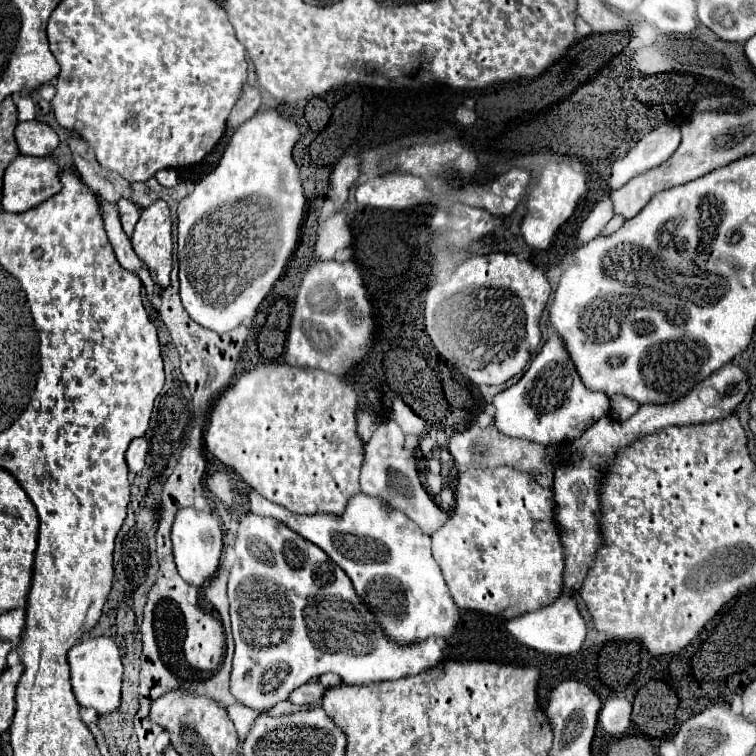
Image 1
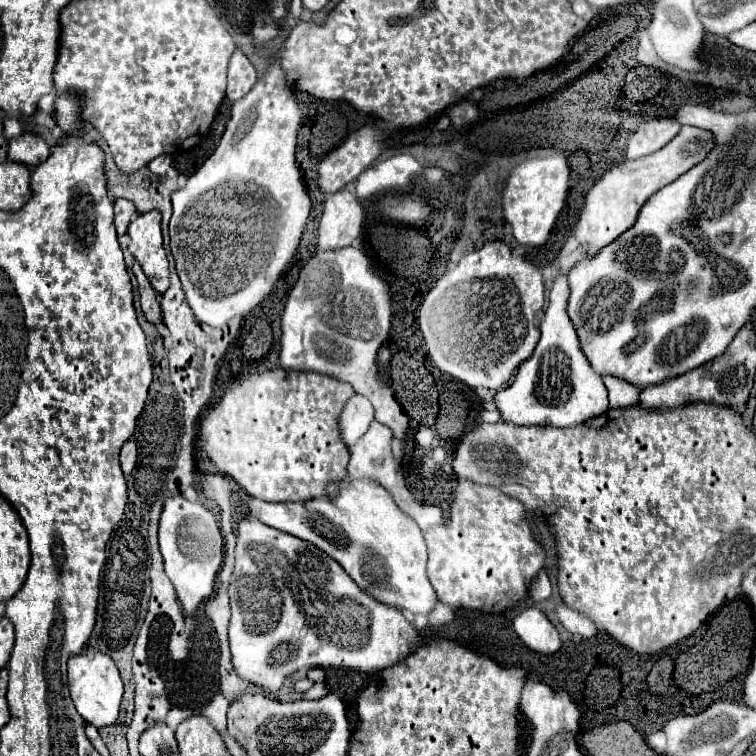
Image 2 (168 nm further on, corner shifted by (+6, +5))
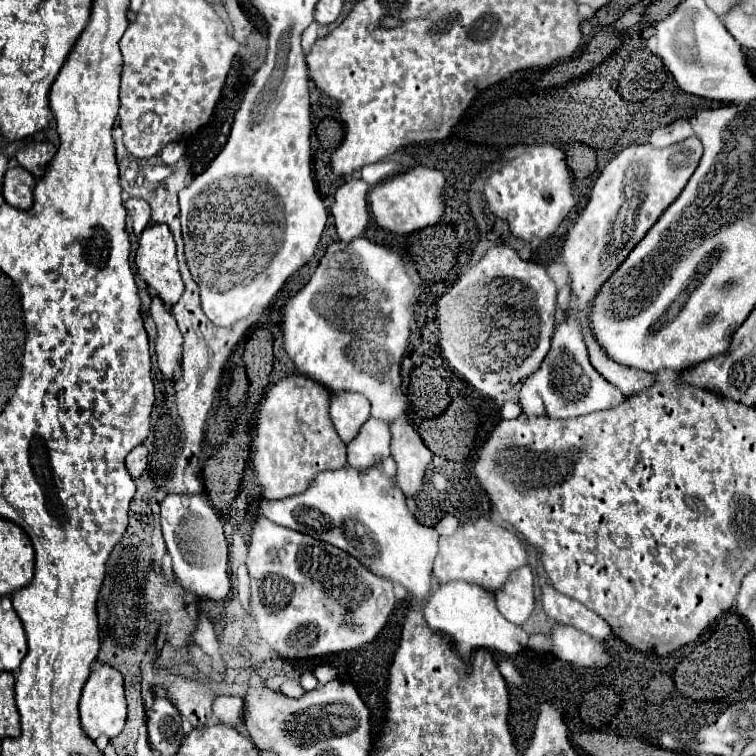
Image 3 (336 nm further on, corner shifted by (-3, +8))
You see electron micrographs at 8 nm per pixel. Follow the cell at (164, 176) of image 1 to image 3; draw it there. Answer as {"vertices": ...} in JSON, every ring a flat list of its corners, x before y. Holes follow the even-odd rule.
{"vertices":[[171,142,171,144,167,144,167,146,163,148,161,158,163,158,165,164,171,166,171,164,175,164,183,154,185,154,185,146,183,146,183,142]]}

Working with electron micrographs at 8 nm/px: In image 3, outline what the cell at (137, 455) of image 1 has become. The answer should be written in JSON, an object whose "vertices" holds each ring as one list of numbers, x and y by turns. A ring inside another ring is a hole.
{"vertices":[[141,444,127,454,127,470,131,476,139,476,147,466,147,448]]}

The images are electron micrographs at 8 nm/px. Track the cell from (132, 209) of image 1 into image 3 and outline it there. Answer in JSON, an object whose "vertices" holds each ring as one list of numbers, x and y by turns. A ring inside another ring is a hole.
{"vertices":[[129,198,127,202,125,202,125,208,127,208,127,214,129,214,129,218,133,220,133,230,137,232,137,234,141,234,141,230,149,224,149,220,151,220,151,208,149,208,149,204,145,202,145,200,141,200,141,198]]}

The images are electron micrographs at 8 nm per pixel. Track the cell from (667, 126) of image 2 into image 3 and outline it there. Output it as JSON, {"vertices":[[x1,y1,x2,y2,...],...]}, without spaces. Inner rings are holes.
{"vertices":[[675,120,673,124,655,128,651,132,651,136,649,136,649,144,655,146,655,148,665,148,665,146,681,142,681,140,685,140,689,136,693,136,691,124,687,120]]}

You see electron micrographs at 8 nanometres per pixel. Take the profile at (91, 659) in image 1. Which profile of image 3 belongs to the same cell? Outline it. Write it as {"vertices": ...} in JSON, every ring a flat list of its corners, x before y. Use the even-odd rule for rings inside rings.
{"vertices":[[95,664,91,676,83,686,79,714,81,714,81,726,91,740,97,740,97,736,101,734,105,734,107,738,115,738,117,734,121,734,127,718,127,700,123,690,123,674,117,668,109,664]]}

